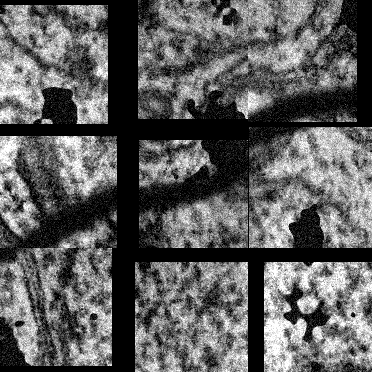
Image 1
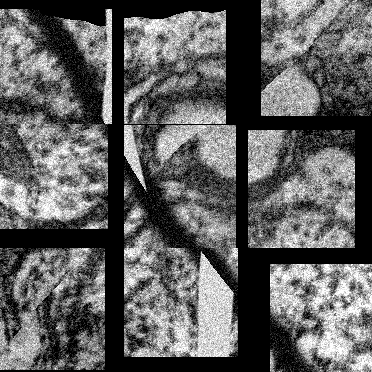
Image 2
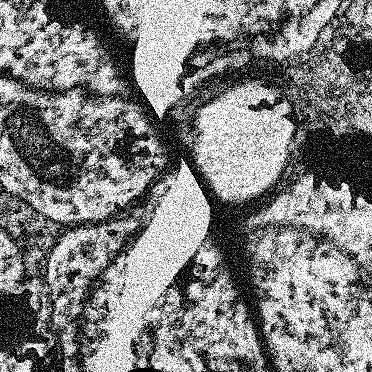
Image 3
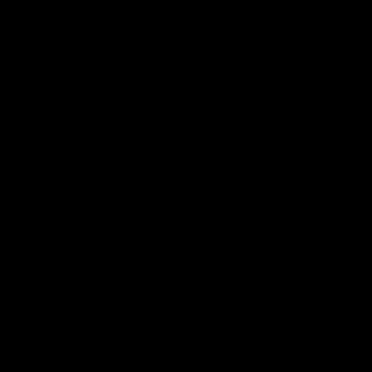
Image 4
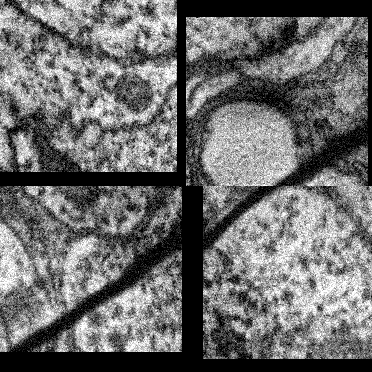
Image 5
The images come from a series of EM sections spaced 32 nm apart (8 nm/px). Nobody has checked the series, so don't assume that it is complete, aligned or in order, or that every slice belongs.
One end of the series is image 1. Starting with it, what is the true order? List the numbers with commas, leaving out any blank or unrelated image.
1, 2, 3, 5

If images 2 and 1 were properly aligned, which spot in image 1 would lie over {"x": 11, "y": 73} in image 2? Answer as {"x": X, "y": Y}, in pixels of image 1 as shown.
{"x": 24, "y": 90}

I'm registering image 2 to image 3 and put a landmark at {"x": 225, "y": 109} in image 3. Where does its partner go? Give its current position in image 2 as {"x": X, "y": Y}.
{"x": 177, "y": 131}

